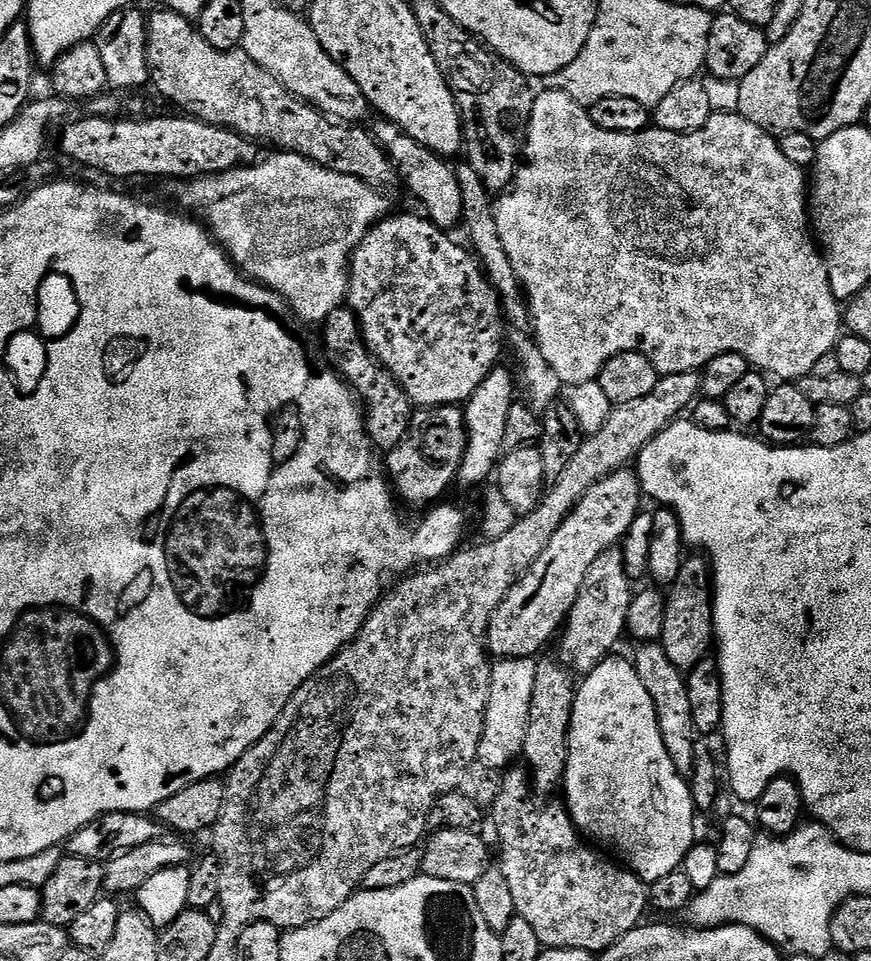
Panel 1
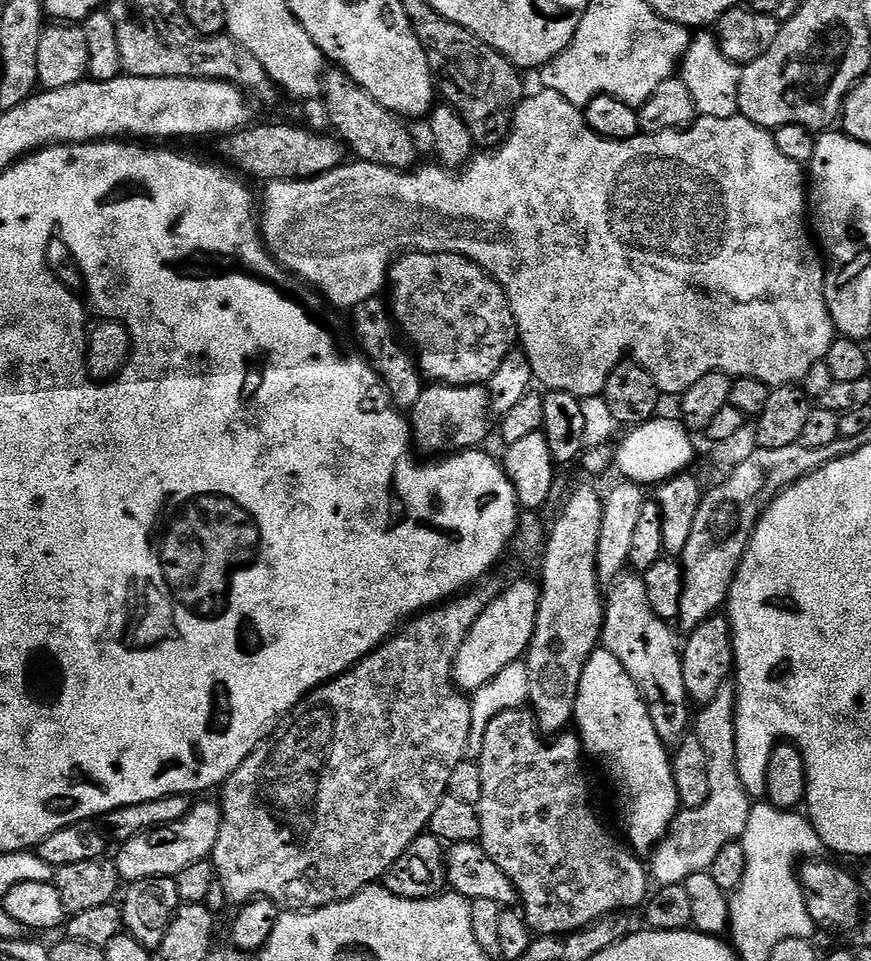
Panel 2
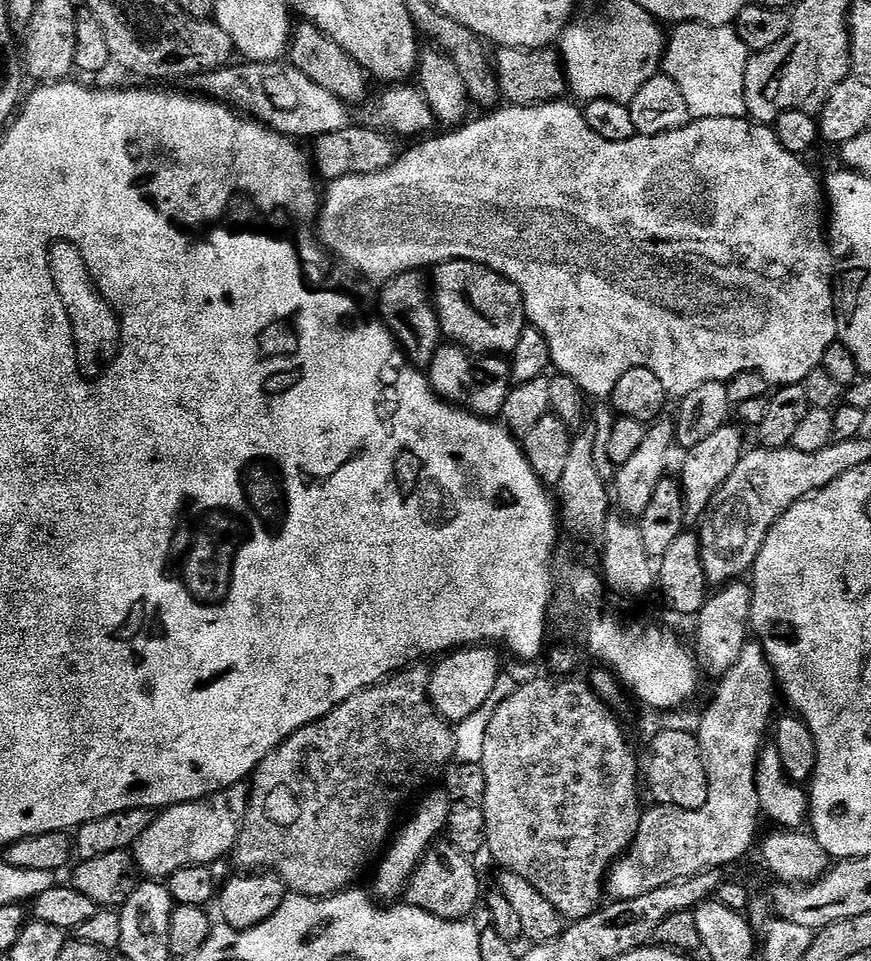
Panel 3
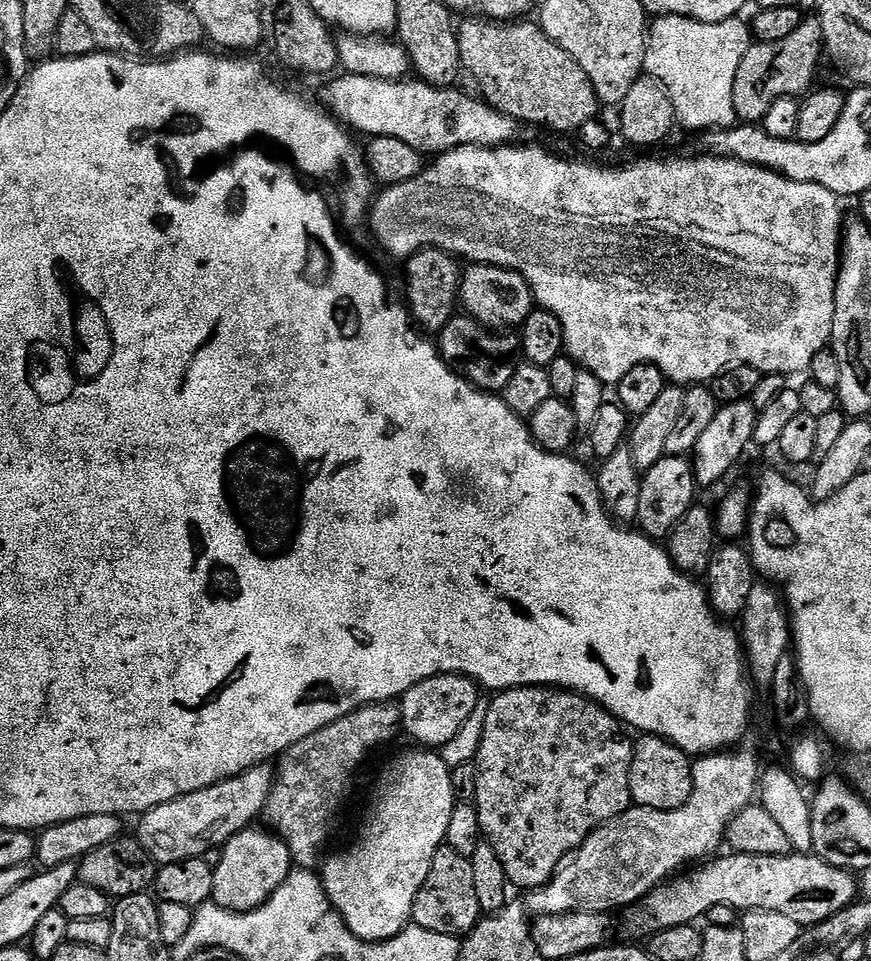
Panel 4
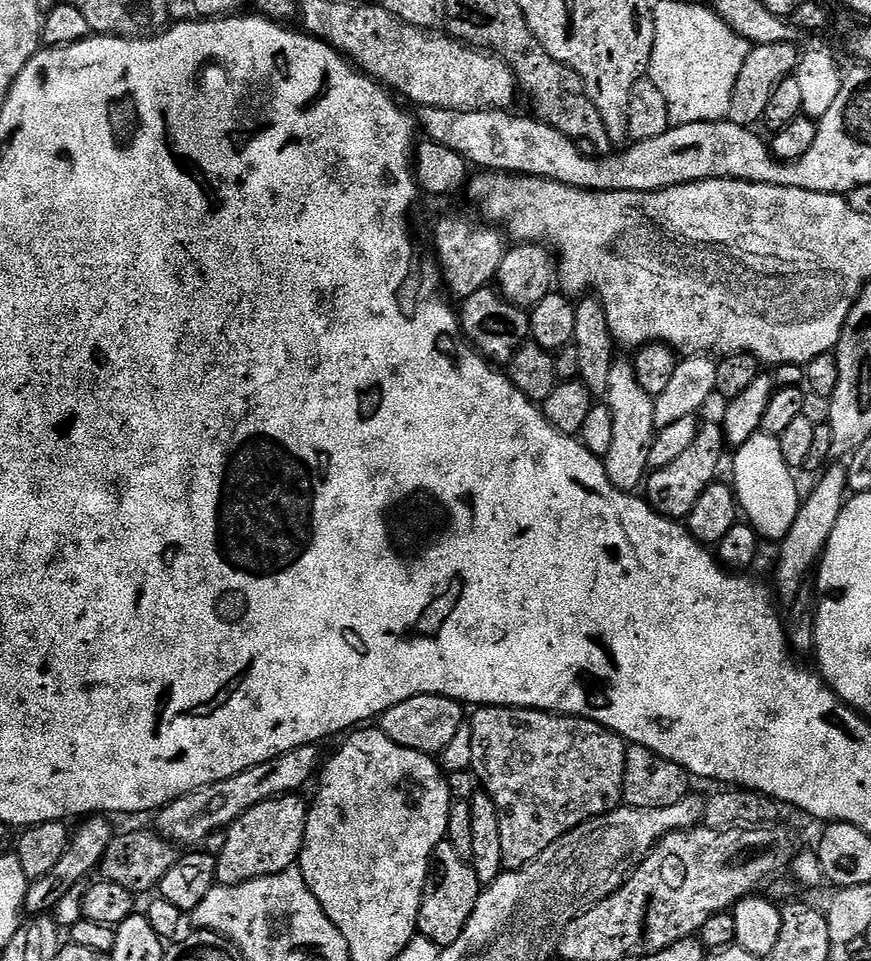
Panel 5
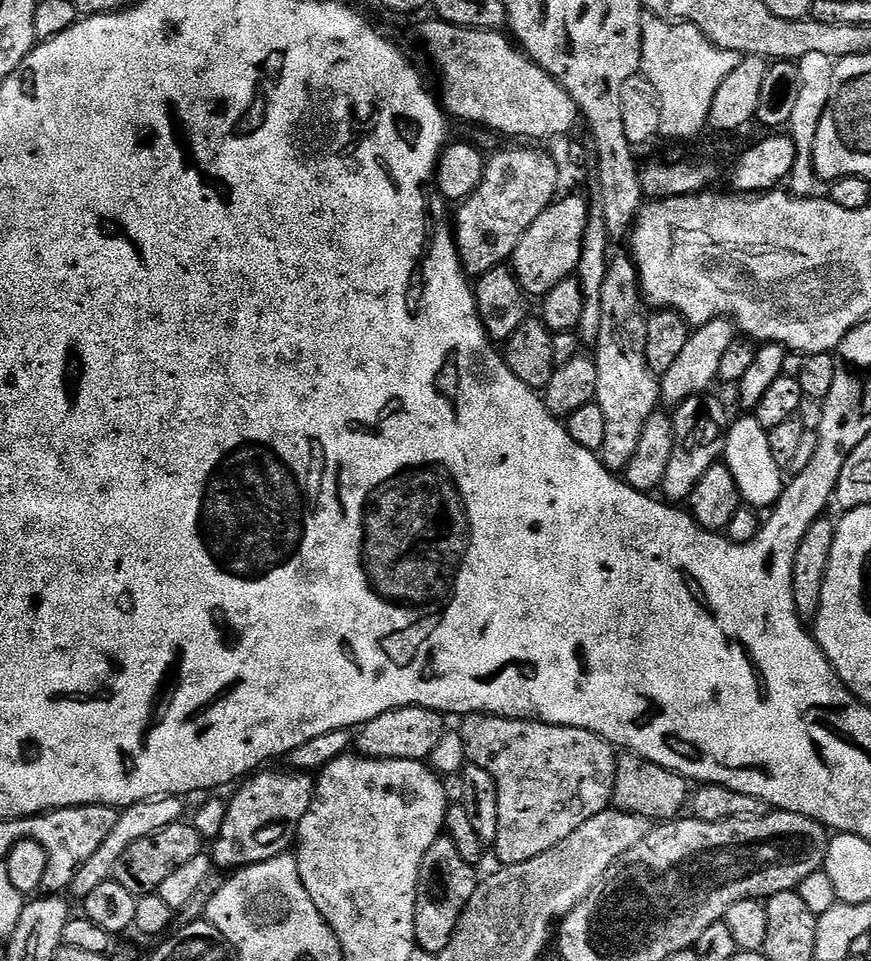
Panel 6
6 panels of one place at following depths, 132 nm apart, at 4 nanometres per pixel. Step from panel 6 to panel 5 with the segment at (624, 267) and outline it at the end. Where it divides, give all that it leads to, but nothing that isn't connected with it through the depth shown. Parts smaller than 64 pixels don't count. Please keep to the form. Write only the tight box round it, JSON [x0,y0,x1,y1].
[602,359,658,494]

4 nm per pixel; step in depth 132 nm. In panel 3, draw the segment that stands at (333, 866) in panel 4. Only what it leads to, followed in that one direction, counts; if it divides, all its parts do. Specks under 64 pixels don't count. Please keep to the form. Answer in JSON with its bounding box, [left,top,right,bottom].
[375,790,450,902]

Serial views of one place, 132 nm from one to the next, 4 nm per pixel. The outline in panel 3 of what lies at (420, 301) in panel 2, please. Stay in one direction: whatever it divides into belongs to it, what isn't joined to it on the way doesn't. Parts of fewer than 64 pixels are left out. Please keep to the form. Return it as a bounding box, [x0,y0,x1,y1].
[430,260,526,354]

